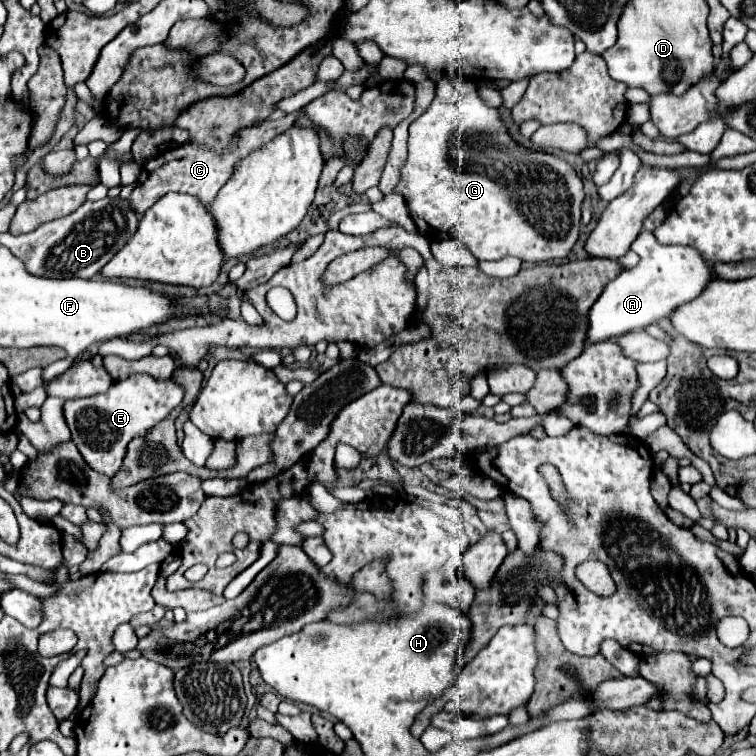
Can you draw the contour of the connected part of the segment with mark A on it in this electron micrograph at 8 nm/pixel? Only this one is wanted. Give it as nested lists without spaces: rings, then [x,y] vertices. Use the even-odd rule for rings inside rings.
[[[642,231],[632,243],[632,251],[640,255],[636,267],[622,271],[612,283],[604,287],[604,293],[590,309],[590,343],[606,341],[634,329],[644,329],[658,319],[670,317],[680,305],[696,299],[706,285],[716,279],[712,265],[694,247],[684,245],[660,245],[650,231]]]

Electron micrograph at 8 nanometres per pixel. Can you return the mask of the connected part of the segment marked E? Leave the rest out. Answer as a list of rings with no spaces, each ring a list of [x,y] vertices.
[[[136,373],[122,381],[116,381],[106,393],[64,401],[62,411],[66,425],[72,431],[72,441],[80,449],[86,463],[92,469],[114,477],[122,467],[128,443],[136,437],[146,437],[146,433],[156,423],[168,417],[168,413],[182,403],[182,399],[184,389],[172,379],[158,381],[152,375]]]

